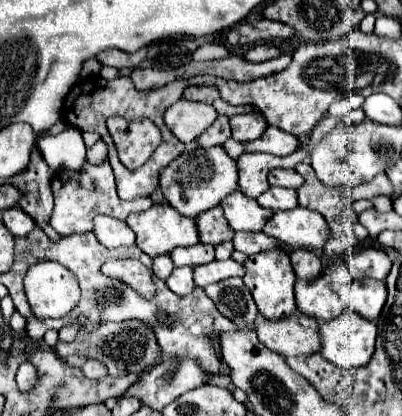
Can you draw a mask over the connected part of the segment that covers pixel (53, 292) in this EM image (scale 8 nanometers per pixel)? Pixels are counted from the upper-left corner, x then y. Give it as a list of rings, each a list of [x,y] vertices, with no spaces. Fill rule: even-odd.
[[[38,261],[24,277],[28,303],[36,317],[64,317],[80,299],[76,277],[54,261]]]

